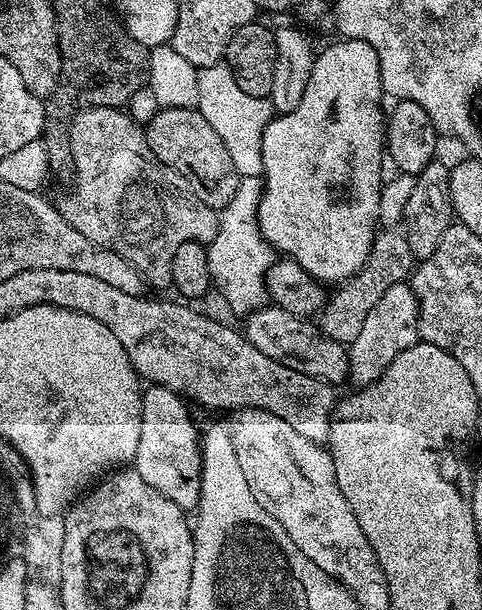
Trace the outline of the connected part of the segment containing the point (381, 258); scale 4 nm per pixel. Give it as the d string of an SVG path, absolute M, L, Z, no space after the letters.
M399 229L376 230L375 240L371 246L365 265L346 283L338 284L335 296L333 294L323 304L317 315L317 326L327 339L349 345L361 333L361 325L369 314L369 309L381 301L385 289L389 285L404 282L412 274L415 255L409 249L406 234Z

